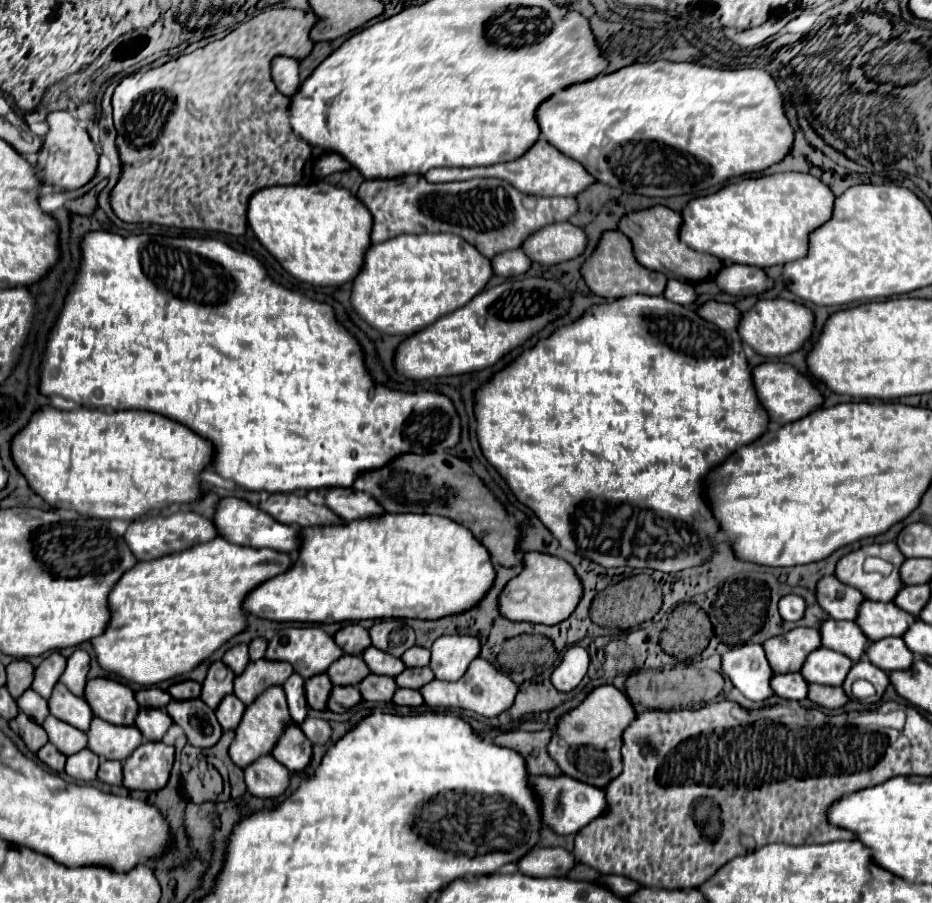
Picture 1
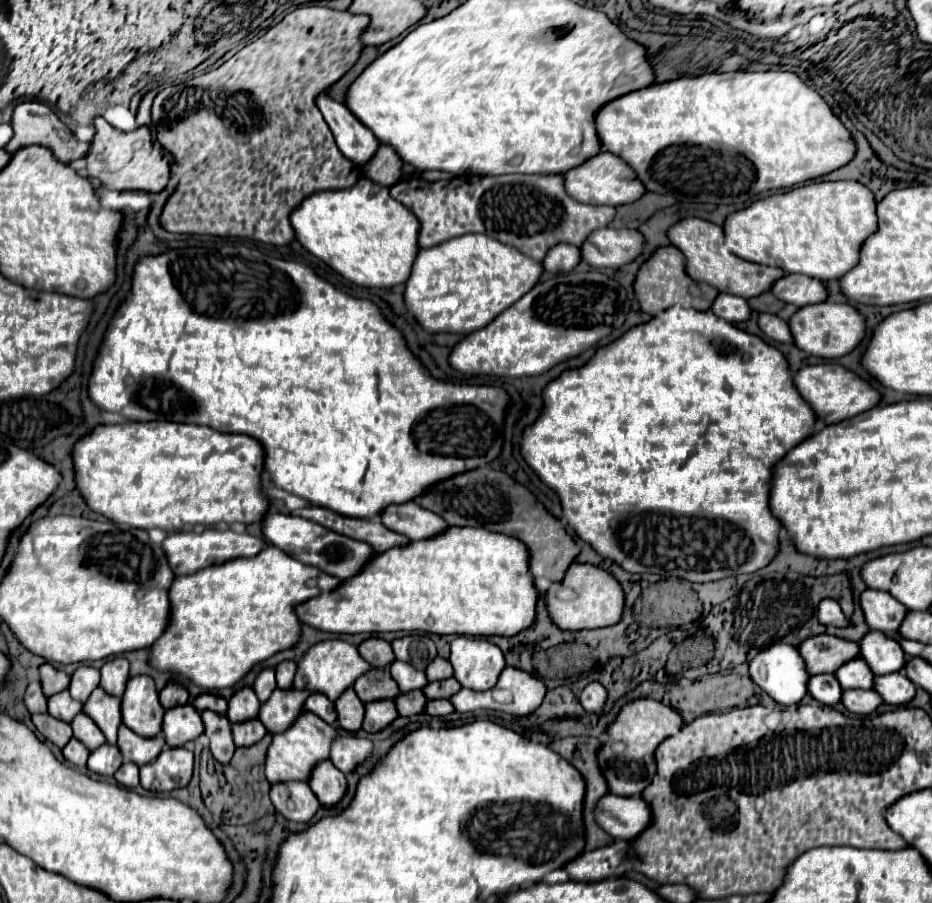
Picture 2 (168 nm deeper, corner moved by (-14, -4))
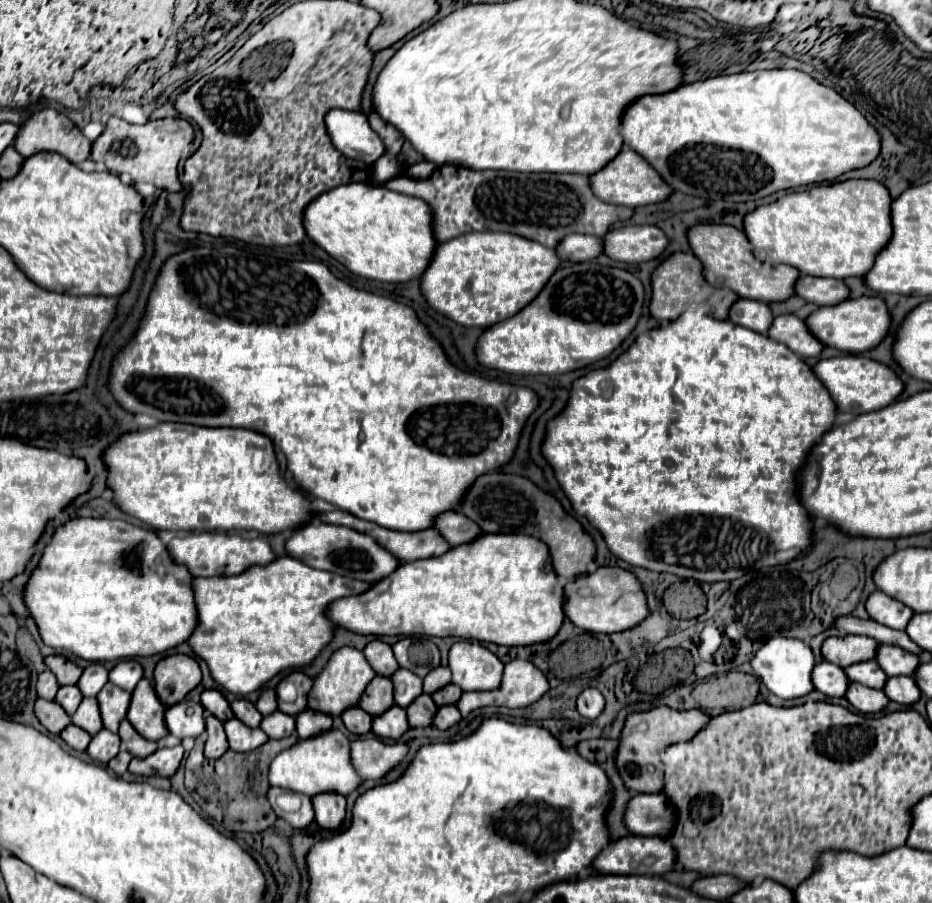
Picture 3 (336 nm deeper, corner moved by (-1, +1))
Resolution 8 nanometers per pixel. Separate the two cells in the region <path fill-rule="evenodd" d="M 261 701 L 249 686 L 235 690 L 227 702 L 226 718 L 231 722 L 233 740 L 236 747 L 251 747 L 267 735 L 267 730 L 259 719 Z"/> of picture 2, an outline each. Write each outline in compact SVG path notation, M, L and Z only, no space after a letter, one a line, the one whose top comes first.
M242 686L235 690L234 695L227 702L227 715L231 724L244 723L259 718L261 701L255 691L249 686Z
M260 719L231 724L233 740L236 747L251 747L267 735L267 730Z

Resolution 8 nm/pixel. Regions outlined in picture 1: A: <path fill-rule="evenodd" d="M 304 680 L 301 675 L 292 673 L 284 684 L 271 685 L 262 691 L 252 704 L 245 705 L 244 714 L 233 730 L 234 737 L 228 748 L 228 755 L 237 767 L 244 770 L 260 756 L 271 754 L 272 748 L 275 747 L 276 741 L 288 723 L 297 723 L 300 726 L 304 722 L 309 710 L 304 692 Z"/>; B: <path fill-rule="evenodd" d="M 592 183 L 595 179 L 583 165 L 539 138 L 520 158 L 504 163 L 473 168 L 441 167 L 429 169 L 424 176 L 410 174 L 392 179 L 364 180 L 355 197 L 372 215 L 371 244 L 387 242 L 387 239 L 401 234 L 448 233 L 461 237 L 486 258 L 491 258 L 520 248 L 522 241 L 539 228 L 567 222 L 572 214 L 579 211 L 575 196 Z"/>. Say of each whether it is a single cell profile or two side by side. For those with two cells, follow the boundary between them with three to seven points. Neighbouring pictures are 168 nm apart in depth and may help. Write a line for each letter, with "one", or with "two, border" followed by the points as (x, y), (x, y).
A: two, border (282, 686), (289, 717), (293, 722)
B: two, border (423, 176), (430, 182), (493, 177), (500, 178), (528, 194), (574, 197)

